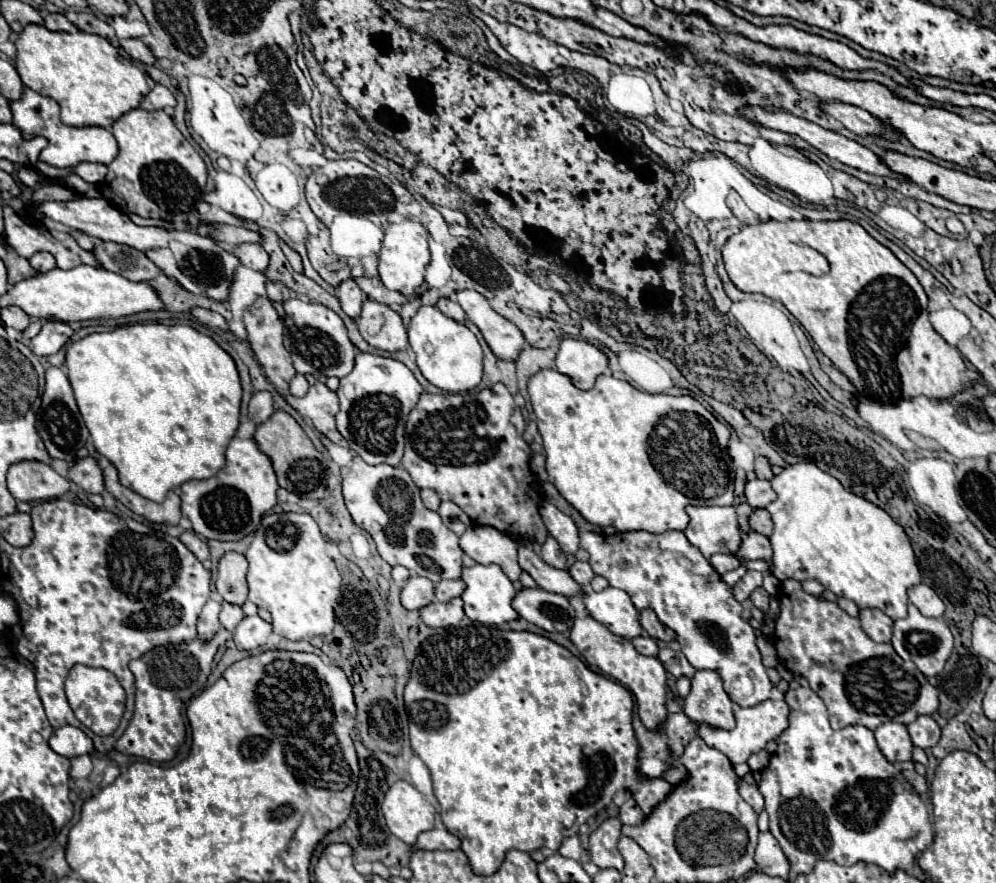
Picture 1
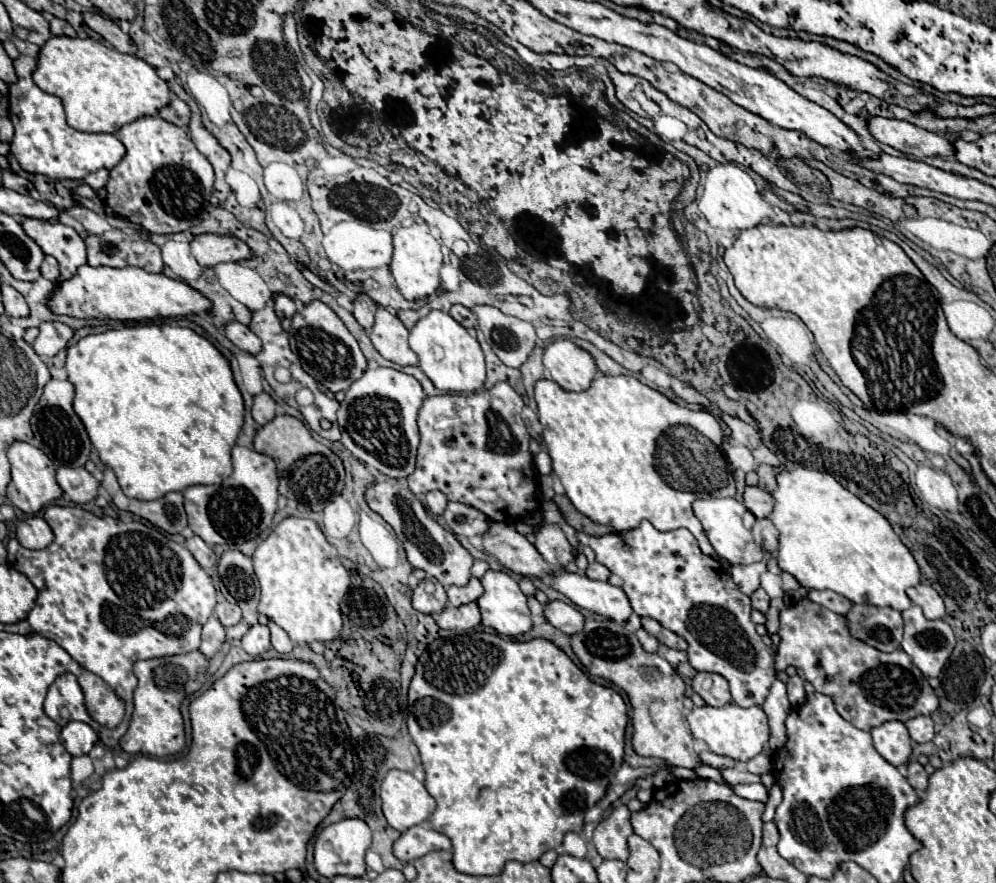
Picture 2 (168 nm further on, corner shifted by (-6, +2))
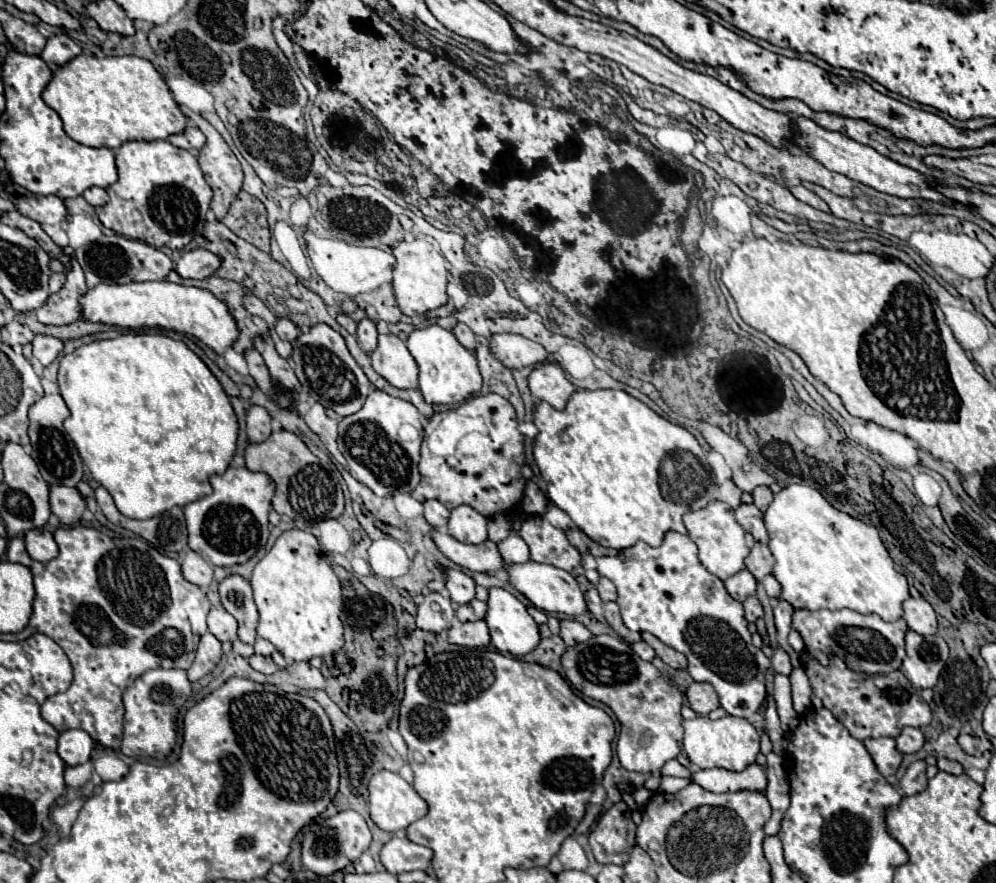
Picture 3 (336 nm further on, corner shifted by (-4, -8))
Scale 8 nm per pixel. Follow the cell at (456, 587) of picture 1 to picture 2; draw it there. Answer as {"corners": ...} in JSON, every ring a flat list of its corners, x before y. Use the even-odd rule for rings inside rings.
{"corners":[[472,577,468,581,468,585,462,585,462,587,450,585,450,587,446,587,446,595,448,595,448,603,458,607,458,605,464,605,464,603,476,601,482,595,482,585,476,577]]}

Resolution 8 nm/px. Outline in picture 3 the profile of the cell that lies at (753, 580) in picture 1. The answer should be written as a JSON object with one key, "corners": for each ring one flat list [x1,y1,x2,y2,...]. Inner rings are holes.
{"corners":[[742,569,742,571,738,571,736,575,728,577,728,579,724,581,724,587,726,587,726,591,728,591,736,601,742,603,746,597,754,595,754,591,756,591,756,579,750,575,748,569]]}

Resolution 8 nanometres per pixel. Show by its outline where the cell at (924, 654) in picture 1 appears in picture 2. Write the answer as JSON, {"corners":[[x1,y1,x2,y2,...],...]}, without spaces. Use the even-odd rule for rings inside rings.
{"corners":[[918,605,902,611,902,617,902,649,912,657,912,661,926,677,938,677,956,645,952,627,942,619,926,619]]}

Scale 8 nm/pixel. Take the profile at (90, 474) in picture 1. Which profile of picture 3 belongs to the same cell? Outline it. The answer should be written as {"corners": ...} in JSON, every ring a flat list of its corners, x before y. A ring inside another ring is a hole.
{"corners":[[56,485,50,489,50,509,64,525,74,525,86,511,86,503,78,489]]}

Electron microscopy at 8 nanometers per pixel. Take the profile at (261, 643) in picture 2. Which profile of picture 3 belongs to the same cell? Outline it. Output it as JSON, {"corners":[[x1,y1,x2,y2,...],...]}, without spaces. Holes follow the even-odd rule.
{"corners":[[252,655,252,657,248,659,248,663,250,663,256,671,260,671,260,673,264,673,264,675,270,675,270,673,276,673,276,671,278,671,278,665,272,661,272,657]]}

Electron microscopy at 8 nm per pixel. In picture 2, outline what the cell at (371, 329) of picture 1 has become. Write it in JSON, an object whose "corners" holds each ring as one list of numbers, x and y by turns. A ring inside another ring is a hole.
{"corners":[[378,307,376,321,368,335,382,357,398,365,418,365,418,357,408,345,408,329,398,319,398,315,392,315,384,307]]}

